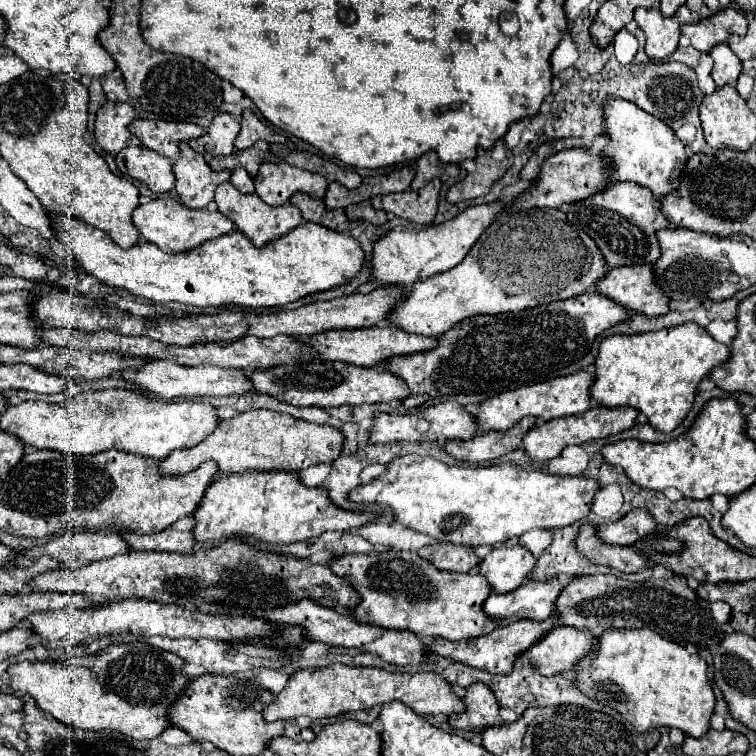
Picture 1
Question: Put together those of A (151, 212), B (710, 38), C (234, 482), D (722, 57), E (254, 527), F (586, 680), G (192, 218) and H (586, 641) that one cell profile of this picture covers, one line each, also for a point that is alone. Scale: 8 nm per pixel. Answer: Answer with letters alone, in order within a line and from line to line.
A G
B
C E
D
F
H

